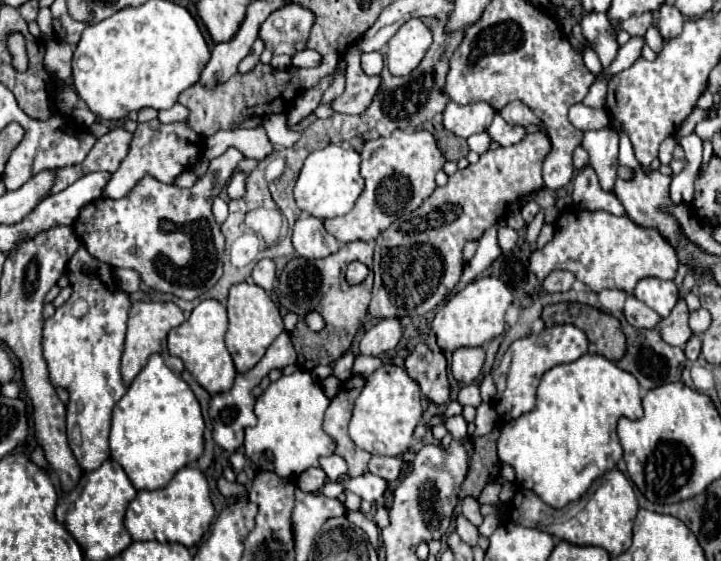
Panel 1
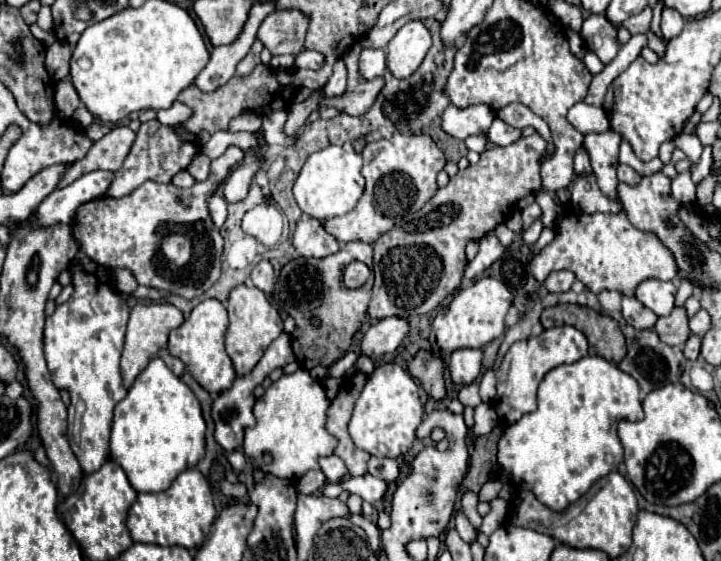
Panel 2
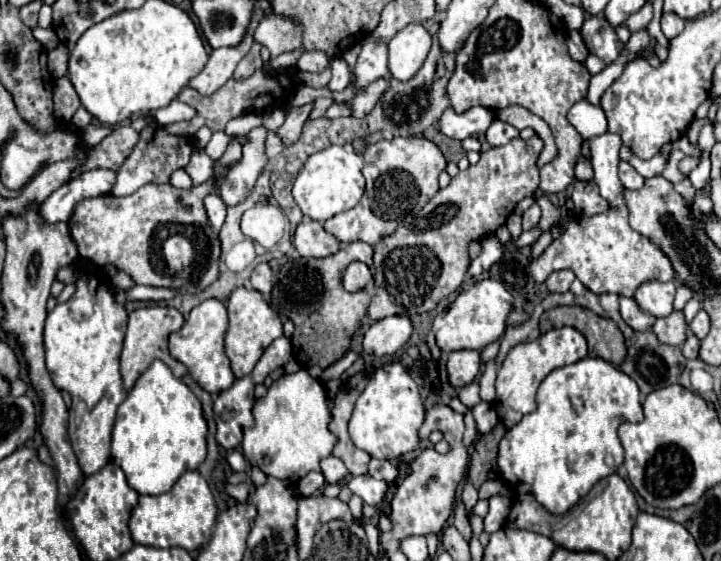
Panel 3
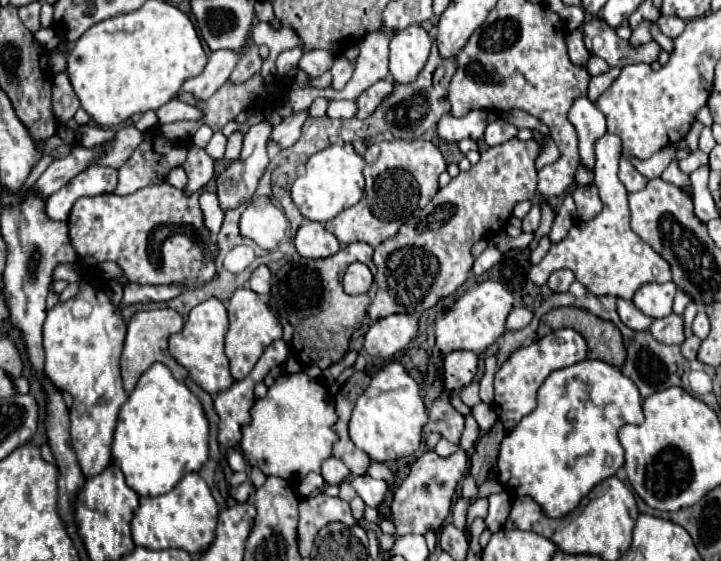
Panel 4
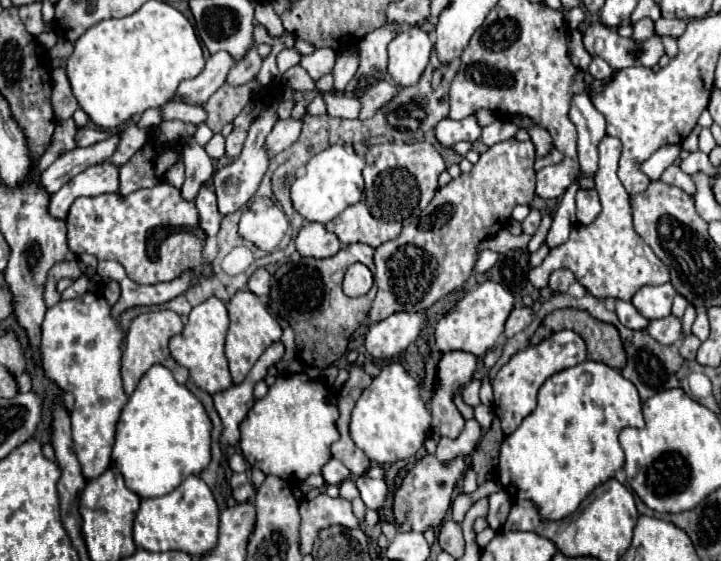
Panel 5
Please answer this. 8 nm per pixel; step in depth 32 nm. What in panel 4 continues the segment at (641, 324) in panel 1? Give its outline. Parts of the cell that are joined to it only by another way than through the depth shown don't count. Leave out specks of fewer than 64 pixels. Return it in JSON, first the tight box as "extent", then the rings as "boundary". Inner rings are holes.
{"extent":[618,300,652,330],"boundary":[[[618,300],[618,316],[620,316],[620,320],[628,326],[628,328],[632,328],[632,330],[648,330],[650,328],[650,324],[652,324],[652,318],[648,318],[648,316],[644,316],[634,304],[632,304],[632,300]]]}

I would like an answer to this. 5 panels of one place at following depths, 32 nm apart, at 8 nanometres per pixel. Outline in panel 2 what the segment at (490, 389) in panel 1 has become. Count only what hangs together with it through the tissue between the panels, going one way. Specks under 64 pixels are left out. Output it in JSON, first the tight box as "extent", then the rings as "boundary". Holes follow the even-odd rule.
{"extent":[480,367,496,403],"boundary":[[[493,367],[487,369],[480,380],[480,397],[485,403],[492,403],[496,398],[496,376]],[[490,376],[490,378],[486,378]]]}

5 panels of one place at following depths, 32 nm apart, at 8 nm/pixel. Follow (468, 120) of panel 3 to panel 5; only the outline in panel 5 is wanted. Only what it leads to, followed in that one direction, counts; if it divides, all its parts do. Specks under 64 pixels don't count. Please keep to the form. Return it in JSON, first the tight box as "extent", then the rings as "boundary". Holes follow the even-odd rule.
{"extent":[436,116,482,148],"boundary":[[[468,116],[468,120],[448,120],[444,118],[440,124],[436,124],[436,140],[452,148],[458,142],[476,142],[480,138],[482,128],[476,122],[476,116]]]}

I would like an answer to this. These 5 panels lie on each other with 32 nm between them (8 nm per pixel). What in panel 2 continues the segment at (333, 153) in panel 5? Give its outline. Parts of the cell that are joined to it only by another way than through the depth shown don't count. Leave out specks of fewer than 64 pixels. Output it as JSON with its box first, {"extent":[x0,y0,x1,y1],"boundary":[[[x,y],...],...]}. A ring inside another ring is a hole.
{"extent":[294,146,364,222],"boundary":[[[328,146],[320,152],[310,154],[294,182],[294,198],[300,210],[320,222],[350,212],[364,192],[364,176],[360,174],[360,170],[362,156],[356,154],[352,148]]]}

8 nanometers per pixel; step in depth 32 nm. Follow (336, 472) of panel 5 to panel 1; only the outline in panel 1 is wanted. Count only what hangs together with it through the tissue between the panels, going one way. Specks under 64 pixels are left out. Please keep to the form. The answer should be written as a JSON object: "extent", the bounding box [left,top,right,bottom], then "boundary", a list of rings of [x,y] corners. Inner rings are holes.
{"extent":[320,454,346,482],"boundary":[[[336,454],[322,458],[320,460],[320,468],[326,472],[328,480],[332,480],[332,482],[336,482],[336,480],[346,476],[346,462],[344,462],[344,458],[340,458]]]}

